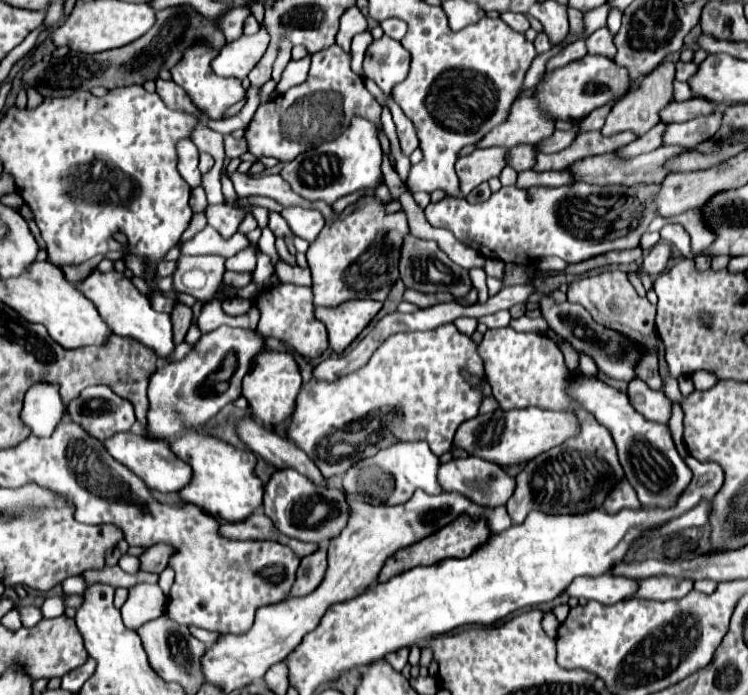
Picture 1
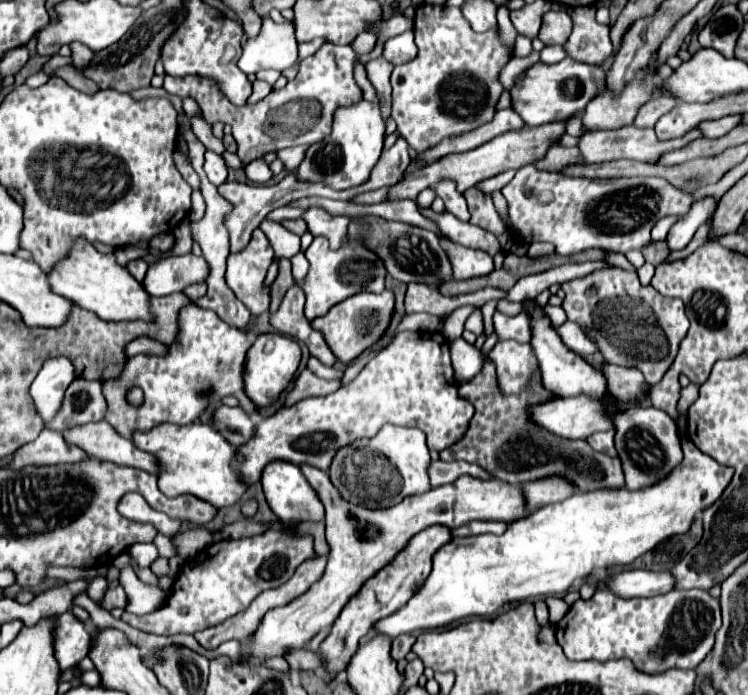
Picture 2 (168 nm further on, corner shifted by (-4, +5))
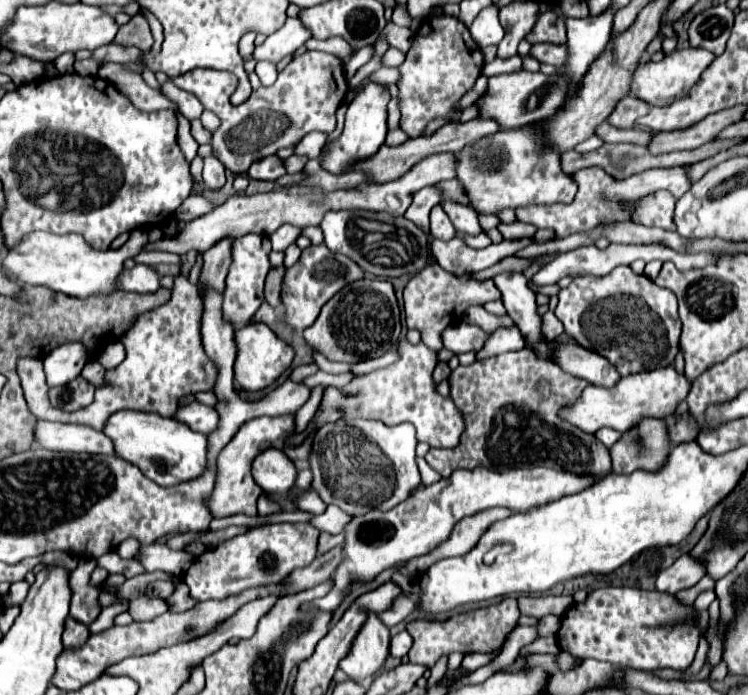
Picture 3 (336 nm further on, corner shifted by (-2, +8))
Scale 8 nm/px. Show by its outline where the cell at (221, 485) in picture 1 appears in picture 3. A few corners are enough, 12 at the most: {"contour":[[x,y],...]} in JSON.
{"contour":[[115,412],[105,434],[165,488],[209,468],[207,436],[175,418]]}

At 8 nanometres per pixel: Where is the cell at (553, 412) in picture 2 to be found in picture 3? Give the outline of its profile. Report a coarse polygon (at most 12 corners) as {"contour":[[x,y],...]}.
{"contour":[[673,366],[587,386],[559,416],[587,434],[669,418],[691,382]]}

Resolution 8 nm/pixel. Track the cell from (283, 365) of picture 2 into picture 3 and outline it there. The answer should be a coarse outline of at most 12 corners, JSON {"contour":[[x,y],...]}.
{"contour":[[269,326],[237,330],[235,382],[247,392],[271,386],[295,350]]}

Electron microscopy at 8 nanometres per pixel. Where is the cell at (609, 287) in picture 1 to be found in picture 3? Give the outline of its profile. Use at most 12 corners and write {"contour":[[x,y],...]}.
{"contour":[[629,266],[577,276],[555,316],[621,376],[671,366],[677,298]]}

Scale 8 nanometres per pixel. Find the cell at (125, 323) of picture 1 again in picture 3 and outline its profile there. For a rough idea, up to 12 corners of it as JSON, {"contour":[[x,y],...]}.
{"contour":[[137,228],[119,250],[81,234],[33,232],[3,256],[31,286],[73,298],[111,296],[123,260],[149,242]]}

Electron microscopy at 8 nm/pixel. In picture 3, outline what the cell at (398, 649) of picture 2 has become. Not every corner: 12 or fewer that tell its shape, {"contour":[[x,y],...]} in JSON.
{"contour":[[407,630],[391,638],[391,656],[403,658],[413,640]]}

